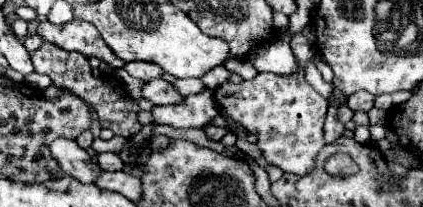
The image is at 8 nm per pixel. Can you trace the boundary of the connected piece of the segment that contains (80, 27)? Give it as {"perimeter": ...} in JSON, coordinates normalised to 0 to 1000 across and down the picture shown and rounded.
{"perimeter":[[[187,92],[149,121],[102,101],[87,121],[87,159],[97,169],[97,188],[149,227],[154,246],[187,246],[206,275],[229,275],[272,333],[286,333],[296,314],[286,285],[277,285],[277,266],[267,266],[267,246],[253,227],[253,208],[239,188],[234,150],[215,111]]]}

